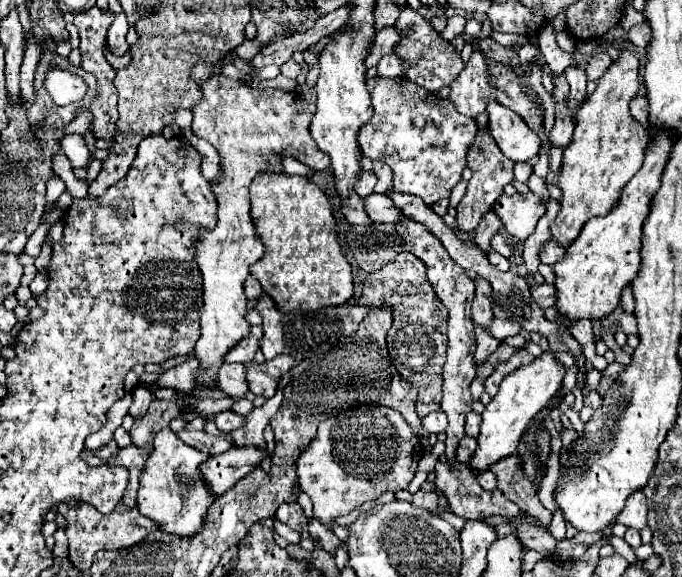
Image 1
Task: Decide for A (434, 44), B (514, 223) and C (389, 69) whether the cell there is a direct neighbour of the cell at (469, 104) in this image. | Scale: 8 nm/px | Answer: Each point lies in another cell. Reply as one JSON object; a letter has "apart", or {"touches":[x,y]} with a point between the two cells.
{"A":{"touches":[457,76]},"B":"apart","C":"apart"}

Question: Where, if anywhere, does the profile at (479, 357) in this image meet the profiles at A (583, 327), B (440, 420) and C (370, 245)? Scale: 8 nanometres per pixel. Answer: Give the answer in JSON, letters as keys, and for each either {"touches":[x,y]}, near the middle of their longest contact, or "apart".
{"A":"apart","B":"apart","C":{"touches":[474,348]}}

